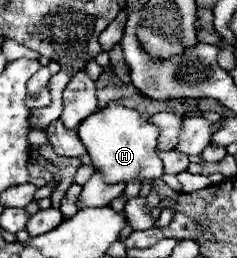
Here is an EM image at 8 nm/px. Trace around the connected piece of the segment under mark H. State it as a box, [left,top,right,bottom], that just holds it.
[78,102,164,184]

